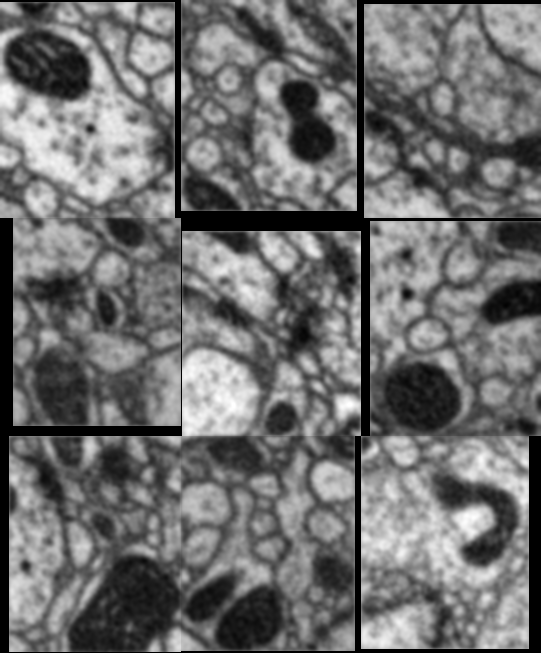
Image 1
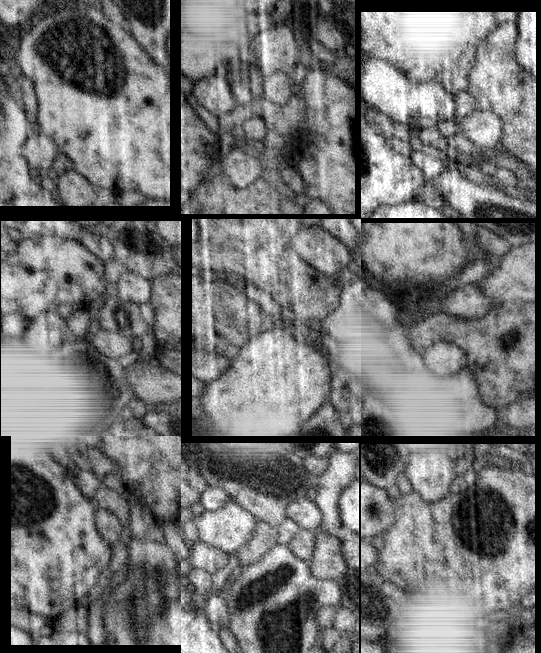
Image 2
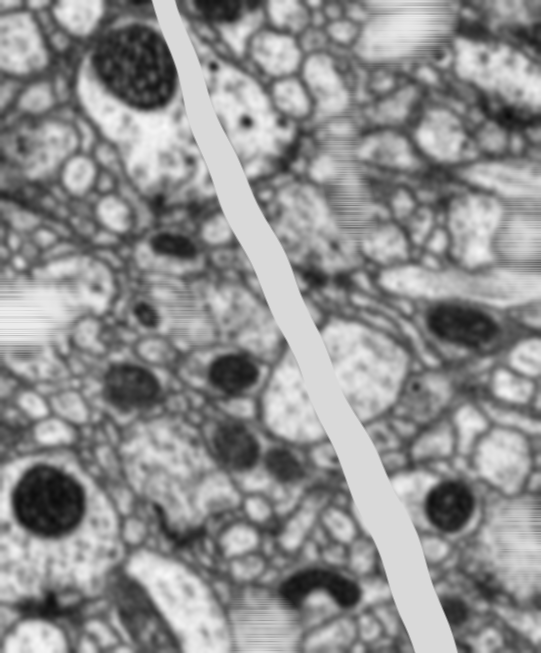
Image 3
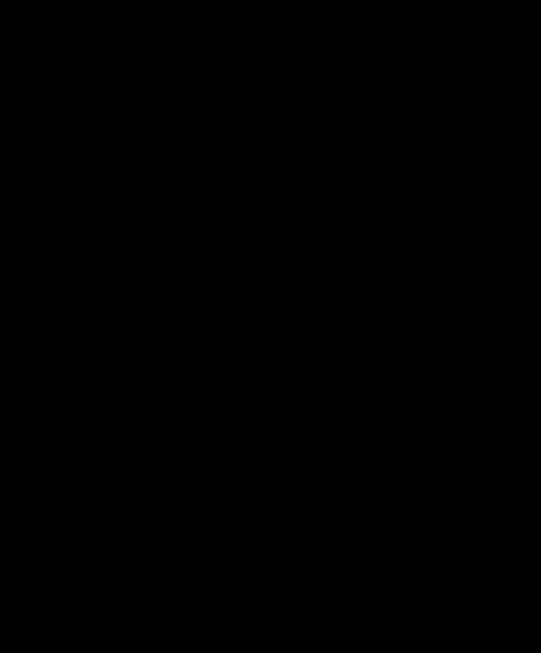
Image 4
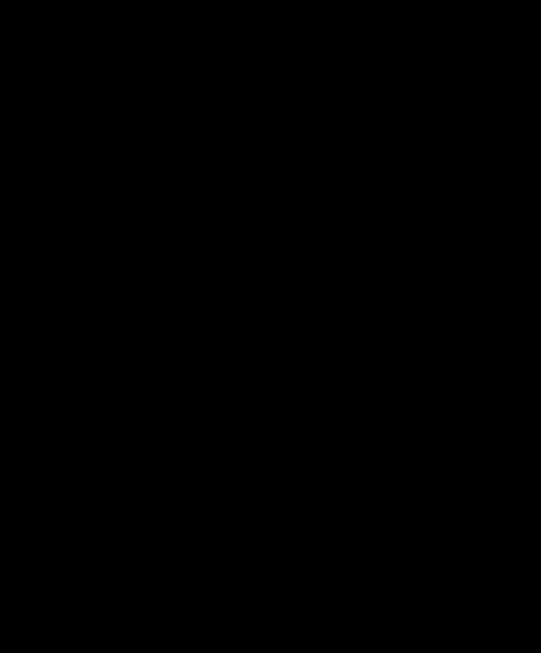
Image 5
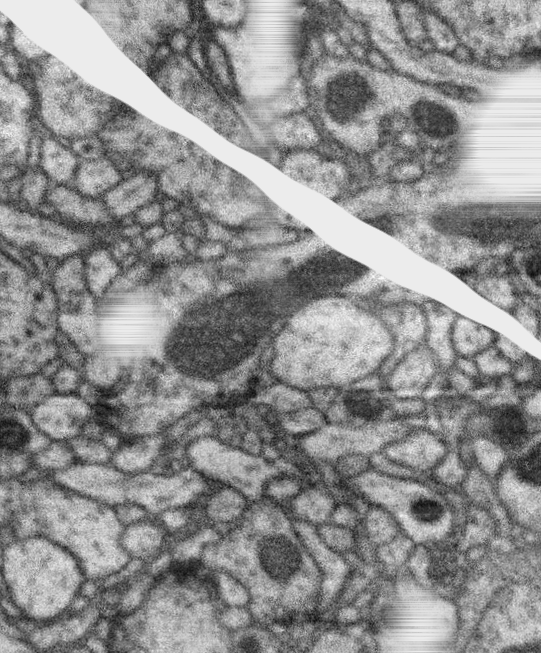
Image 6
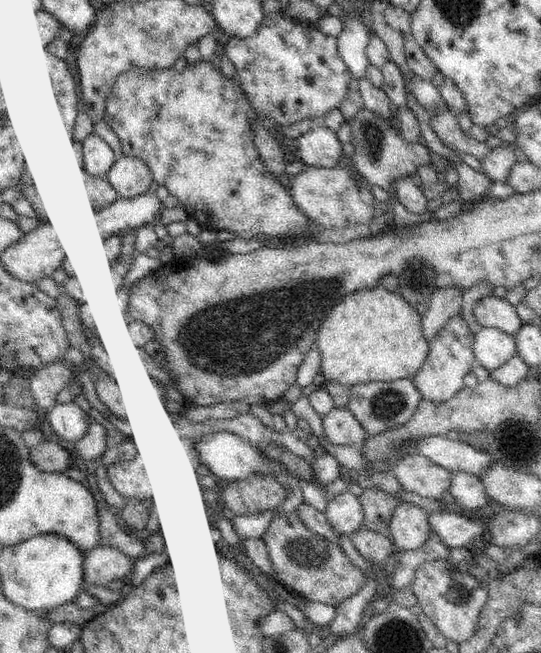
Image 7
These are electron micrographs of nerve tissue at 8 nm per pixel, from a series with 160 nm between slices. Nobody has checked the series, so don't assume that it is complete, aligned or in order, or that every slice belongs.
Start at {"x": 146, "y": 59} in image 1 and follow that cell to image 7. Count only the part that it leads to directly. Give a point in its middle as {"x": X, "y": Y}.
{"x": 239, "y": 13}

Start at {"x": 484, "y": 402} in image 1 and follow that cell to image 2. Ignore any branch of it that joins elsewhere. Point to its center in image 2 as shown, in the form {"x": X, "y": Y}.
{"x": 526, "y": 412}

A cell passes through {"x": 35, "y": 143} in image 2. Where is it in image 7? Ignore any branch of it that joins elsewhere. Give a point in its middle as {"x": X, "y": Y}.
{"x": 98, "y": 158}

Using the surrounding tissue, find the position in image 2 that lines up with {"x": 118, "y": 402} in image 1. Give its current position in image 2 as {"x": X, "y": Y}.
{"x": 132, "y": 424}

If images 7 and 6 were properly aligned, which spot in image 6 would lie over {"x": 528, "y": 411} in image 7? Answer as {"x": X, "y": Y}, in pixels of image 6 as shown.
{"x": 509, "y": 394}

